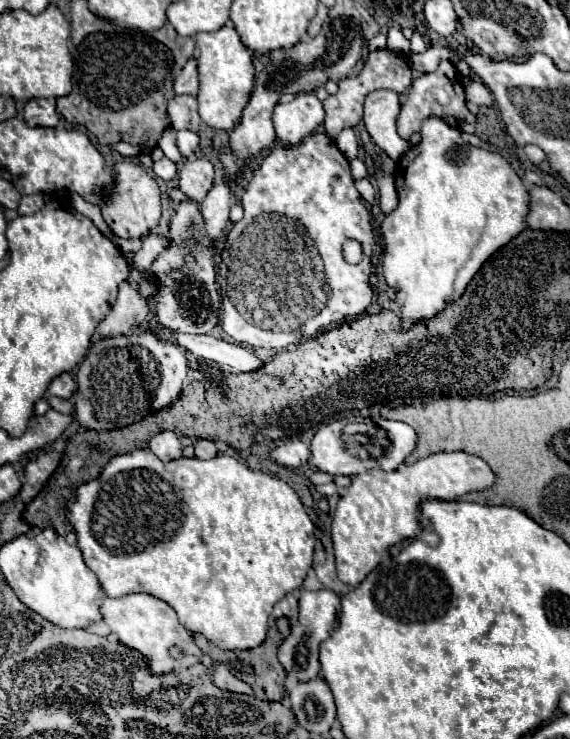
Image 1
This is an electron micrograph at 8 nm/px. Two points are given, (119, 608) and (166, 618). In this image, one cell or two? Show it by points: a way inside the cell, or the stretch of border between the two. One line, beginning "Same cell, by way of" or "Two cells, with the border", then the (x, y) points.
Same cell, by way of (154, 622)

